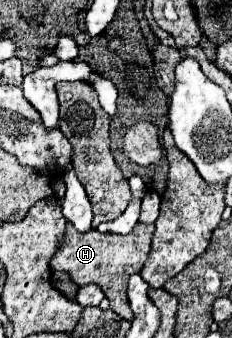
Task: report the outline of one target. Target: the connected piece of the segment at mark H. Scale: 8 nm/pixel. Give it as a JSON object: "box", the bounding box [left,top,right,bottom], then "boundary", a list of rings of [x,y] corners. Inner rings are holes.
{"box":[50,224,154,320],"boundary":[[[136,224],[130,234],[102,234],[98,230],[90,230],[86,234],[74,230],[74,226],[66,228],[66,238],[62,242],[62,250],[54,256],[54,262],[50,264],[52,270],[58,272],[68,272],[72,280],[78,286],[86,284],[98,284],[106,298],[110,300],[110,310],[118,312],[124,320],[134,320],[134,314],[130,310],[128,302],[128,278],[136,272],[142,270],[144,262],[148,260],[150,246],[152,246],[152,234],[154,234],[154,224]]]}

